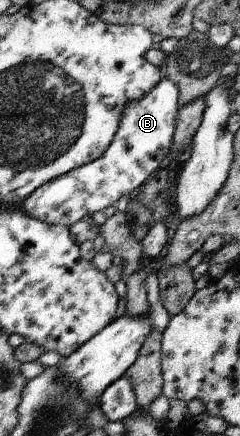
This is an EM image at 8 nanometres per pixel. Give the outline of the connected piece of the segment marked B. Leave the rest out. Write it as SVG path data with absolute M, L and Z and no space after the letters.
M163 75L162 80L148 94L125 106L119 130L100 158L44 183L22 203L23 211L33 219L69 228L85 215L116 205L121 195L144 185L151 175L169 163L177 114L181 109L178 95L176 83Z

